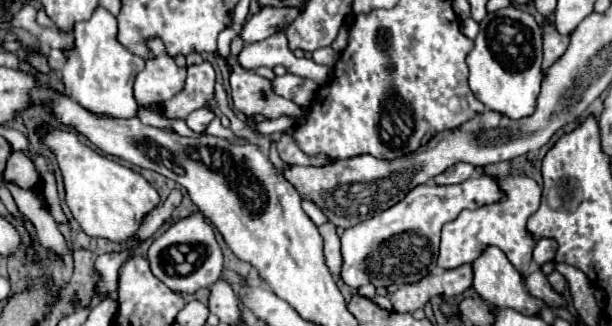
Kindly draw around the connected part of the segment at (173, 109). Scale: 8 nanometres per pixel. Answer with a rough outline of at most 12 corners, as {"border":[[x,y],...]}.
{"border":[[210,62],[188,66],[184,88],[158,106],[168,120],[214,100]]}

